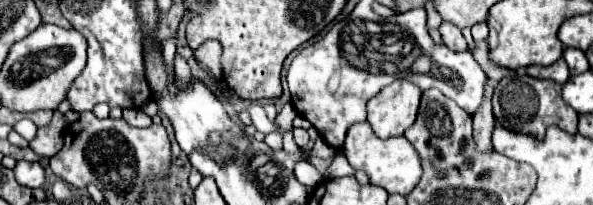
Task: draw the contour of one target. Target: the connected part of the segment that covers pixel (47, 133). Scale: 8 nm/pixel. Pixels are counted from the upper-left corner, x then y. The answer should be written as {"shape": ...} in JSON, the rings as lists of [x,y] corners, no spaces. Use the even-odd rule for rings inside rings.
{"shape":[[[54,112],[54,118],[48,126],[38,128],[36,138],[30,142],[30,148],[44,158],[52,158],[62,148],[62,132],[66,128],[64,116],[60,112]]]}

